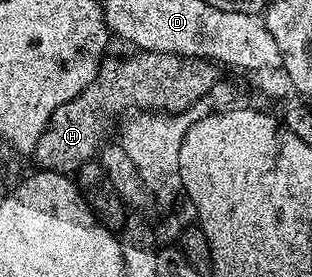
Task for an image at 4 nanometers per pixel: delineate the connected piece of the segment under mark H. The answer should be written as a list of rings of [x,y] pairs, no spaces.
[[[136,50],[131,54],[129,60],[109,55],[100,64],[94,83],[54,110],[48,129],[36,143],[34,159],[37,169],[74,174],[88,160],[97,159],[106,143],[104,135],[108,128],[115,129],[123,114],[143,110],[147,104],[156,104],[156,80],[148,80],[148,52]]]

